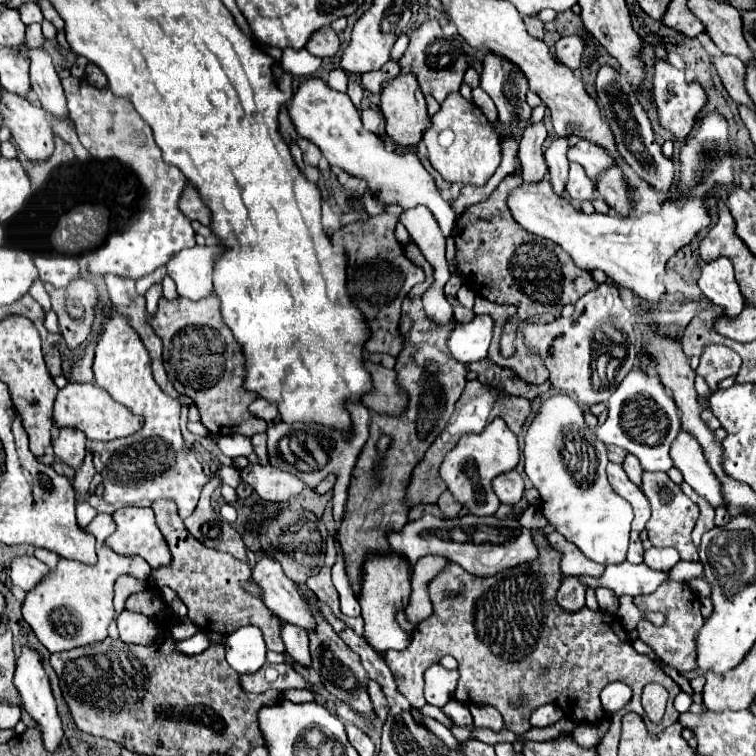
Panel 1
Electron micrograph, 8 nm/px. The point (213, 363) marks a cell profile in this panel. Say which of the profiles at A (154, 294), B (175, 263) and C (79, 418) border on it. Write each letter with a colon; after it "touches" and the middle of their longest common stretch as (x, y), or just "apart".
A: touches (157, 307)
B: touches (196, 300)
C: apart

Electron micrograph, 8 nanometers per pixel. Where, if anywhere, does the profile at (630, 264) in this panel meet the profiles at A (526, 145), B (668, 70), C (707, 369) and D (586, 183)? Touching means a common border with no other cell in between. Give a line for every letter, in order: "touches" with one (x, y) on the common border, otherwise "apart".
A: touches (535, 180)
B: touches (688, 134)
C: apart
D: touches (570, 200)

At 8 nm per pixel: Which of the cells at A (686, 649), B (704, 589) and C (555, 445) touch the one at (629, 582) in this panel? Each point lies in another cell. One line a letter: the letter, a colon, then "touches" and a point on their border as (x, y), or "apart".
A: touches (653, 591)
B: apart
C: touches (615, 563)

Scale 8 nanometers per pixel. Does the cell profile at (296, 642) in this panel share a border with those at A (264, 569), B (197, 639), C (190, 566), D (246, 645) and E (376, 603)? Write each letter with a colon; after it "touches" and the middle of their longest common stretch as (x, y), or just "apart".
A: touches (296, 626)
B: apart
C: touches (282, 638)
D: apart
E: apart

